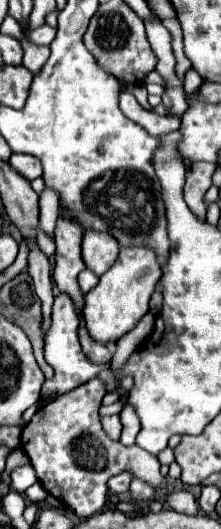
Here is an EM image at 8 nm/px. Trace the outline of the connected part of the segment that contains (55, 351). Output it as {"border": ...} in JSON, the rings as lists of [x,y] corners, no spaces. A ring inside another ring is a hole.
{"border":[[[61,292],[55,298],[53,304],[53,314],[51,314],[51,330],[47,332],[47,340],[45,340],[45,360],[53,366],[55,376],[53,380],[47,380],[43,384],[43,392],[41,392],[41,400],[51,396],[53,392],[57,394],[65,394],[85,382],[89,382],[91,378],[97,376],[97,372],[109,368],[109,366],[95,366],[91,364],[85,354],[81,352],[81,344],[79,344],[79,336],[77,336],[77,326],[79,326],[79,314],[75,314],[75,302],[71,302],[71,298],[65,298],[65,294]]]}

